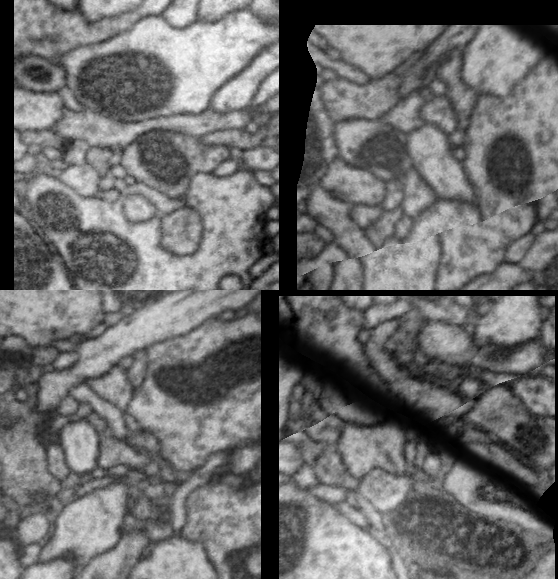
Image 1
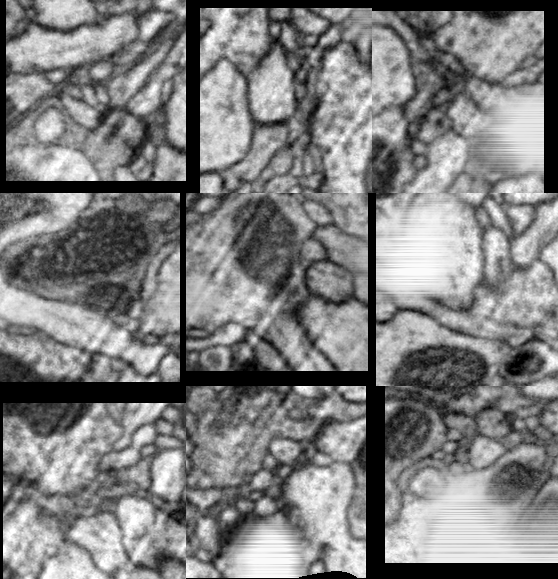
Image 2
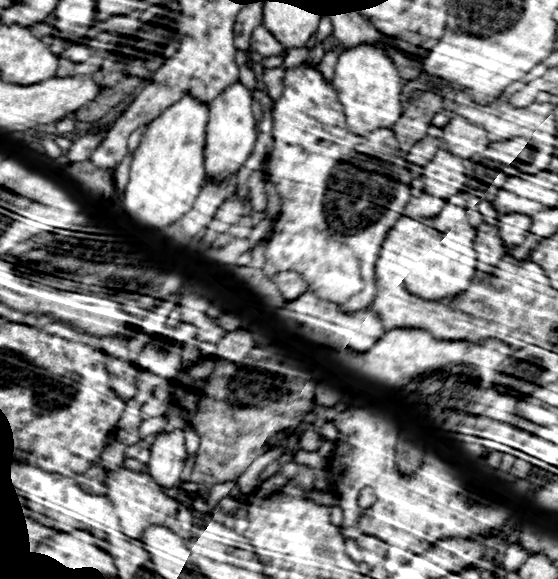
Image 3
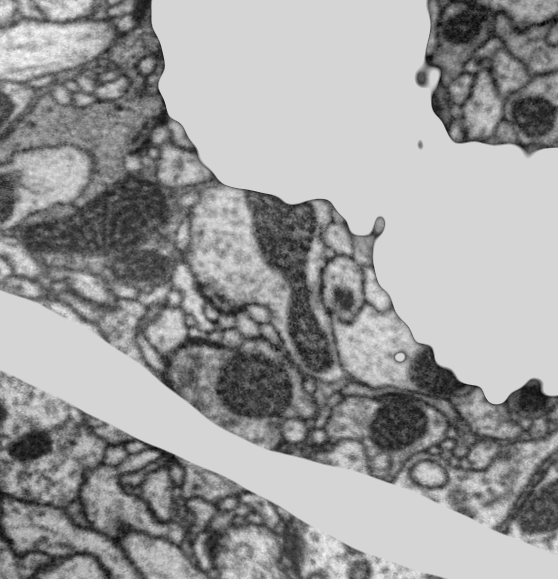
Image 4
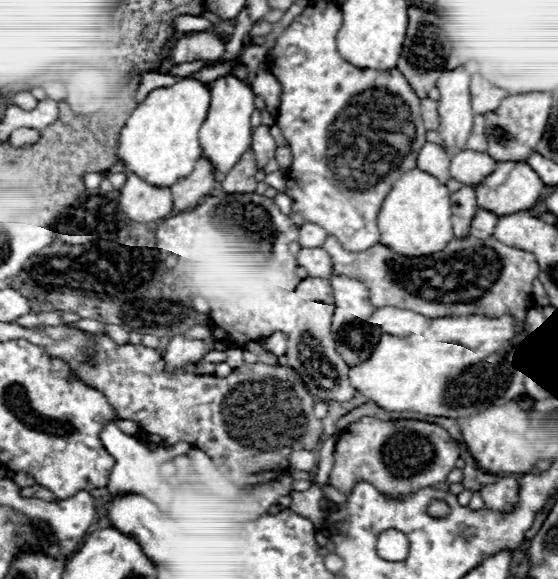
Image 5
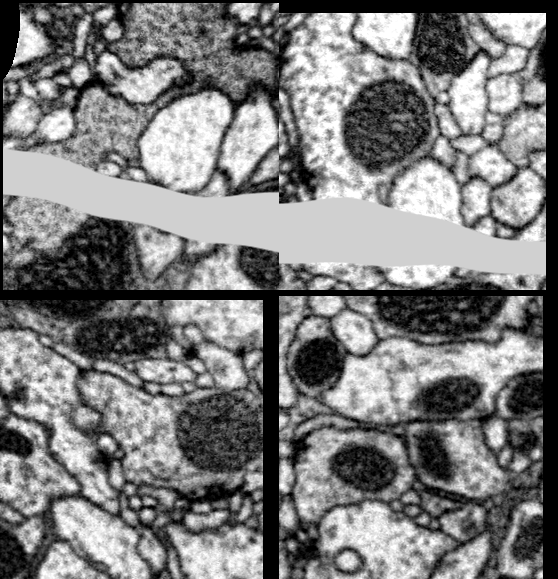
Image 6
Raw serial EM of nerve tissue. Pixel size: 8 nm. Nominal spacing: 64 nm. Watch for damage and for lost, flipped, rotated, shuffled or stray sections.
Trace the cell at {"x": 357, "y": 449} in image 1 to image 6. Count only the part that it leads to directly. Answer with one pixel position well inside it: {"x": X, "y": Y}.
{"x": 156, "y": 250}

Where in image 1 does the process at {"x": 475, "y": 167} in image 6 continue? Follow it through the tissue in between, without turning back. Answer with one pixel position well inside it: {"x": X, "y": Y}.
{"x": 417, "y": 196}

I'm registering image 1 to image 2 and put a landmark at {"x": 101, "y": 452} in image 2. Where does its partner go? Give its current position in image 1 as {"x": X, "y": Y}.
{"x": 148, "y": 430}

